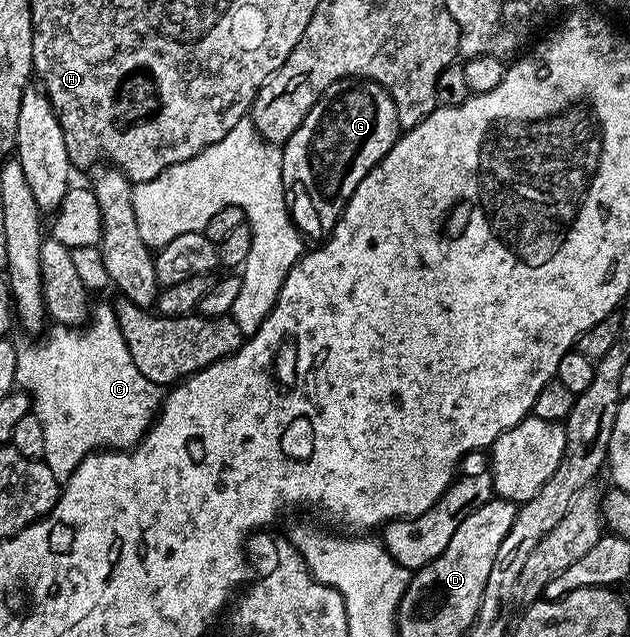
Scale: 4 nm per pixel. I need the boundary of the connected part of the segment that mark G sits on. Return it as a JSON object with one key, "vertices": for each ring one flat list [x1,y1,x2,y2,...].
{"vertices":[[341,78,321,93,320,100,307,112,303,124,283,144,281,152,281,175,289,214,298,230,306,239,324,240,335,228,339,216,351,200,359,180,371,172,391,152,397,143,399,127,393,97,378,82,367,78]]}

